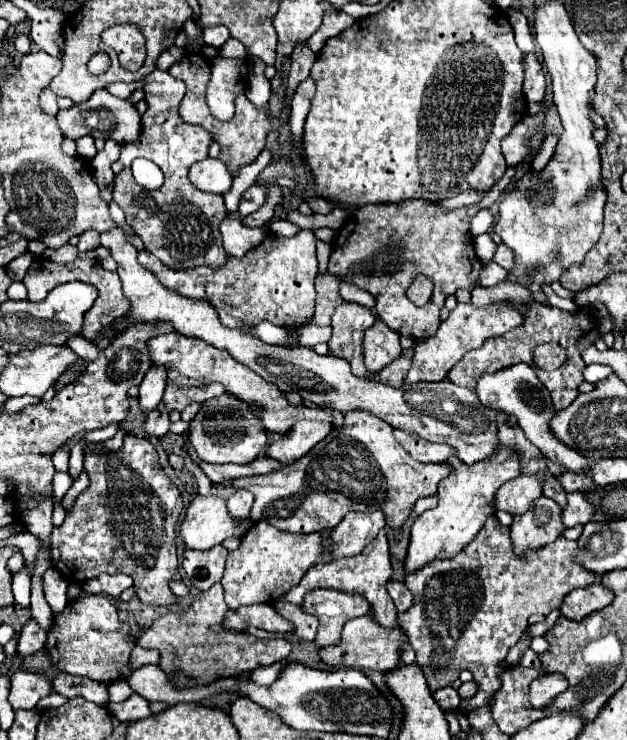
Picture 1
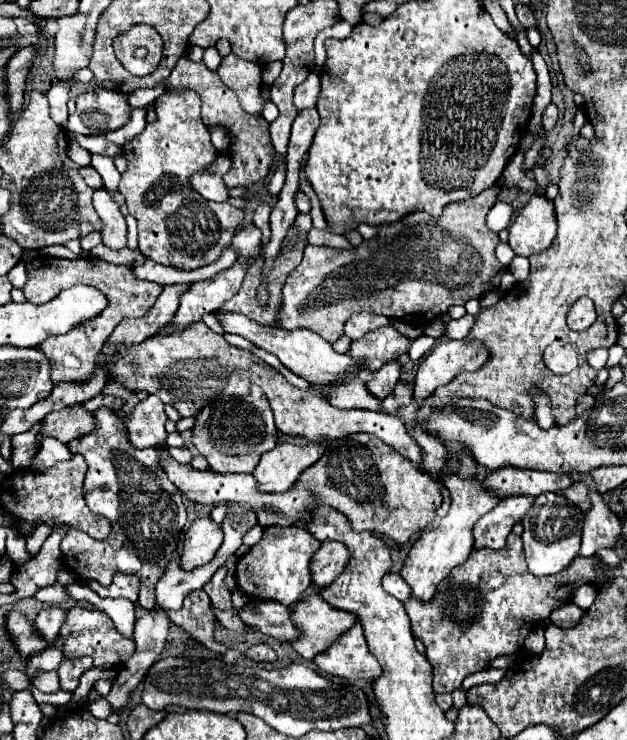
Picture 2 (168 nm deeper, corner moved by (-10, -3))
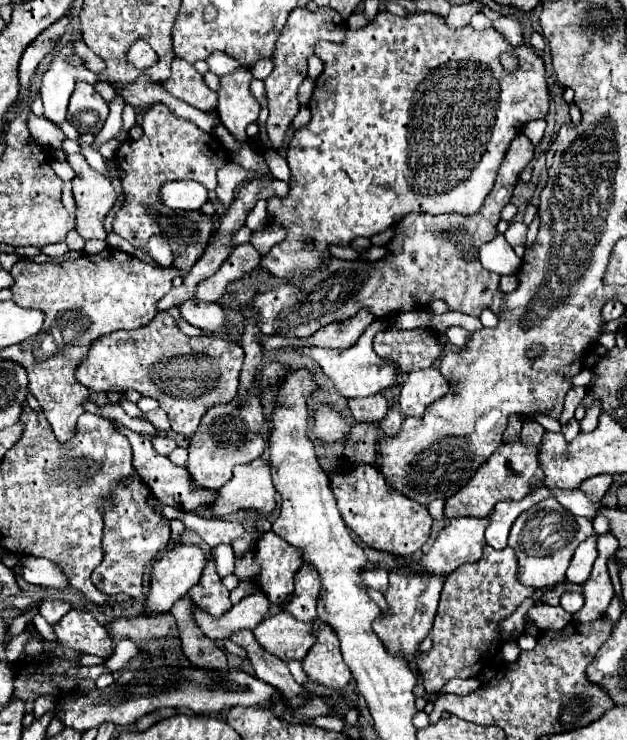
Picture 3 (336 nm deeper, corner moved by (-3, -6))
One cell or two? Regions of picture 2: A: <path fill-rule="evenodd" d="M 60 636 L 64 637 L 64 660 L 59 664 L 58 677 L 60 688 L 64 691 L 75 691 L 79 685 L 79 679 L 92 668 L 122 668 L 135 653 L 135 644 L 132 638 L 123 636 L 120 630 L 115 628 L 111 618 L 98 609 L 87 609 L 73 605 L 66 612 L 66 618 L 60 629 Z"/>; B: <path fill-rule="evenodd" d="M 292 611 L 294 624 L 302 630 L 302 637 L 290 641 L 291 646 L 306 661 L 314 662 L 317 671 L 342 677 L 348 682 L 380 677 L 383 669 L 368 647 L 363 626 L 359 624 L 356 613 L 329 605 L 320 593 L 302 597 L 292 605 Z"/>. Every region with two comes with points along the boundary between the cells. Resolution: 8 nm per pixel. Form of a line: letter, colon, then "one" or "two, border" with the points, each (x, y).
A: two, border (64, 659), (74, 659), (87, 655), (91, 660), (92, 667)
B: two, border (357, 622), (329, 647), (320, 652), (313, 661)

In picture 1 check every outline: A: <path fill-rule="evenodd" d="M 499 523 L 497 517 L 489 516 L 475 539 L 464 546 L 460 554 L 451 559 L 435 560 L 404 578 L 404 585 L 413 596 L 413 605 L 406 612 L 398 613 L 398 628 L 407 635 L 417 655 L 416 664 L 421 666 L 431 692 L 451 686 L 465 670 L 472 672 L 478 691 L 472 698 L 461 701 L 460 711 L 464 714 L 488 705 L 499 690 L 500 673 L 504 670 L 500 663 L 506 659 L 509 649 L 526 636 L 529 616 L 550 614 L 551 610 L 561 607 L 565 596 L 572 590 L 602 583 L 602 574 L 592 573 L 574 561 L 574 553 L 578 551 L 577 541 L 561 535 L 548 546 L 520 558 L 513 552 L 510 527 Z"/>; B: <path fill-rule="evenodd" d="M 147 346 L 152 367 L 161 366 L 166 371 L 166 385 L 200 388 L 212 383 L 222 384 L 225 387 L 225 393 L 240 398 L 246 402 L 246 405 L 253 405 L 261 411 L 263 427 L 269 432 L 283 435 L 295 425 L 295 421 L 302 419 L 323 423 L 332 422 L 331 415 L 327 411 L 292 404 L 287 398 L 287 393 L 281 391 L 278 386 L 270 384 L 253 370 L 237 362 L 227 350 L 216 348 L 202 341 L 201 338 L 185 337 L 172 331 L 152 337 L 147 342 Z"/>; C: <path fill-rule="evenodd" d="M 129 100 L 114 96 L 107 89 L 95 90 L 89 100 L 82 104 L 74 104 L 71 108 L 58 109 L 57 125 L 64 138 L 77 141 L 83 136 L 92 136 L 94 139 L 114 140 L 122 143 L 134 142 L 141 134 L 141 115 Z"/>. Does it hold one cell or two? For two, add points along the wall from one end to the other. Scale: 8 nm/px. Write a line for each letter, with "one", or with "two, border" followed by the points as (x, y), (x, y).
A: one
B: one
C: one

